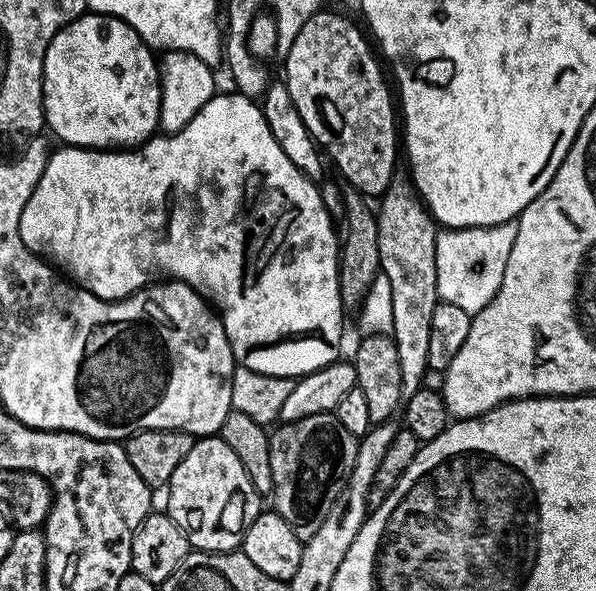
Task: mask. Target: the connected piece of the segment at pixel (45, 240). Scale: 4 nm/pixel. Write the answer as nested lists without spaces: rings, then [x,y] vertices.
[[[224,91],[217,92],[216,96],[210,98],[202,107],[202,111],[198,111],[198,115],[194,115],[194,119],[190,119],[190,123],[186,123],[184,129],[167,135],[153,135],[149,137],[143,145],[133,148],[131,151],[105,151],[102,149],[82,149],[79,147],[60,147],[58,151],[56,149],[55,152],[49,156],[45,169],[41,173],[41,178],[38,179],[38,183],[32,193],[30,193],[25,209],[22,211],[20,219],[20,238],[22,239],[22,243],[26,243],[26,247],[31,253],[36,254],[38,257],[51,259],[57,270],[63,271],[75,284],[79,285],[81,289],[90,290],[95,297],[101,297],[103,301],[121,301],[122,298],[128,297],[131,293],[137,293],[138,290],[146,288],[147,285],[159,282],[163,277],[173,281],[186,282],[190,288],[196,290],[201,297],[211,302],[218,310],[220,322],[224,324],[224,330],[228,336],[228,342],[232,348],[232,354],[234,355],[237,365],[245,365],[250,371],[258,371],[262,375],[299,379],[305,377],[307,373],[313,373],[322,367],[326,367],[331,361],[335,361],[341,356],[339,349],[340,336],[344,333],[344,316],[346,316],[346,310],[344,304],[340,301],[340,292],[338,291],[338,267],[340,266],[340,246],[342,241],[338,233],[336,237],[336,229],[332,226],[335,225],[334,218],[326,211],[326,207],[322,203],[322,195],[320,194],[317,182],[309,179],[302,171],[298,171],[298,167],[294,167],[294,163],[290,163],[290,159],[286,159],[286,151],[282,151],[282,147],[278,147],[274,135],[270,135],[270,127],[264,118],[263,108],[261,108],[253,98],[246,97],[239,91],[231,92],[232,93],[224,93]]]

